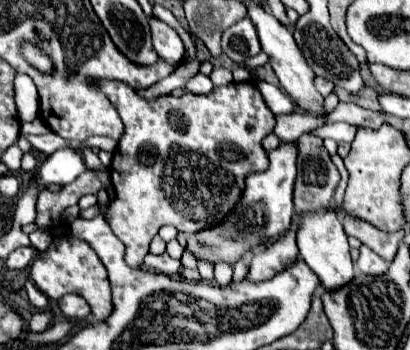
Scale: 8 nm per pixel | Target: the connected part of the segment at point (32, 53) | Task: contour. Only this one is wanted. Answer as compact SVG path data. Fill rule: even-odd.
M23 44L23 56L41 72L51 72L51 60L47 56L43 56L43 52L39 48L35 48L33 44Z

